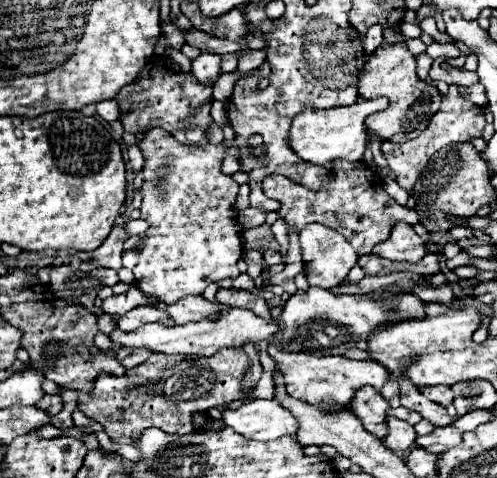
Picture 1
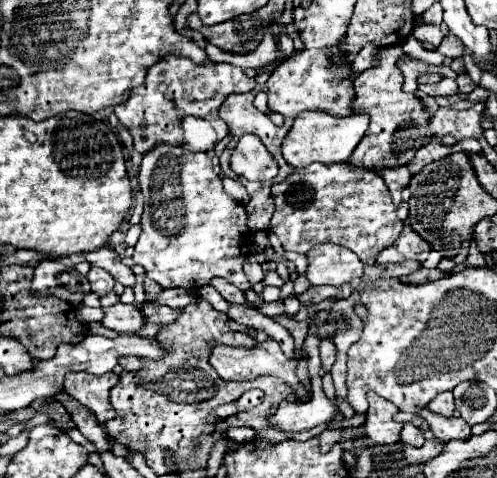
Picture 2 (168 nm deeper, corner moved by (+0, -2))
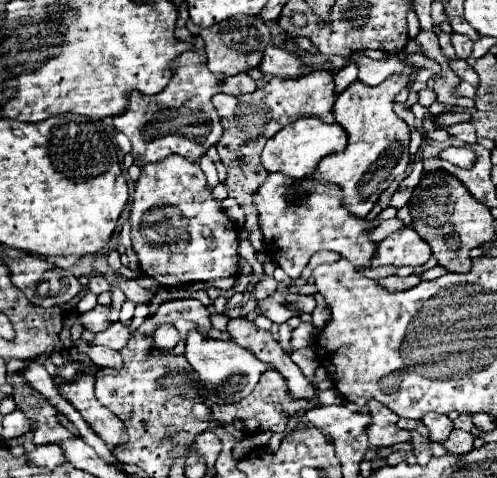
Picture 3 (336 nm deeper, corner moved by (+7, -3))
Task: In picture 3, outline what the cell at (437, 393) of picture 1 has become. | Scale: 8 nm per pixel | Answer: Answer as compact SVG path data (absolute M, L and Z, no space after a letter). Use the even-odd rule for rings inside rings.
M427 413L421 421L429 429L429 439L437 441L437 443L443 443L449 437L449 433L453 431L451 419L447 415L441 415L441 413Z

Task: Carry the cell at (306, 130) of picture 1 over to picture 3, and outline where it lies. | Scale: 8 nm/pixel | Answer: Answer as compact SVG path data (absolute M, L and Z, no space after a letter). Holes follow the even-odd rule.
M303 117L303 119L289 123L275 137L271 137L267 141L267 145L261 153L261 165L265 167L267 173L283 173L291 179L305 179L315 171L317 163L325 155L339 153L345 149L345 145L347 145L347 133L341 125L337 125L337 123L325 125L319 119Z

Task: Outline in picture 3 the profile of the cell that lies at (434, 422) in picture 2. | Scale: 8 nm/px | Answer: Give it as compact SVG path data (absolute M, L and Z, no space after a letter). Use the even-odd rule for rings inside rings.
M453 429L449 439L443 443L443 447L453 453L453 455L463 455L465 451L473 449L473 441L471 441L471 433L465 433L461 429Z

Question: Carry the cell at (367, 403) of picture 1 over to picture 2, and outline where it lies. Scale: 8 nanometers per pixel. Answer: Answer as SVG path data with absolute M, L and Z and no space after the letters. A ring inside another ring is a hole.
M368 392L368 402L370 402L370 408L366 412L366 422L364 422L366 436L374 444L398 442L400 430L402 430L402 424L394 422L394 414L398 412L398 408L374 392Z

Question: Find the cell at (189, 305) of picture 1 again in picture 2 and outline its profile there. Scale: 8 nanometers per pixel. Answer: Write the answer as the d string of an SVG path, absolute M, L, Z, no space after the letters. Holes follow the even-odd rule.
M140 304L140 308L144 310L144 316L148 318L148 326L144 326L142 332L138 334L144 334L148 338L154 338L162 328L170 326L172 322L176 322L182 314L182 310L178 308L170 308L170 306L152 306L152 304Z

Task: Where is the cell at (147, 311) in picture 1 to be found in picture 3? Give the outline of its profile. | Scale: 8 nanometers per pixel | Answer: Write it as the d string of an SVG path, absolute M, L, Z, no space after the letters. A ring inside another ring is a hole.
M97 305L95 309L91 309L91 311L87 311L87 313L81 313L79 323L81 323L85 329L89 329L89 331L99 333L99 331L105 331L105 329L109 327L109 323L107 323L107 319L105 319L107 315L109 315L109 307Z

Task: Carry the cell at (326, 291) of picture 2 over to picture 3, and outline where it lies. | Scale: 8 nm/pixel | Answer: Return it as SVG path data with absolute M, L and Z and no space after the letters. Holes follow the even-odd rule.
M273 293L271 297L257 301L257 309L261 315L271 319L273 323L283 323L295 315L309 315L315 307L315 297L309 295L291 295L291 293Z

